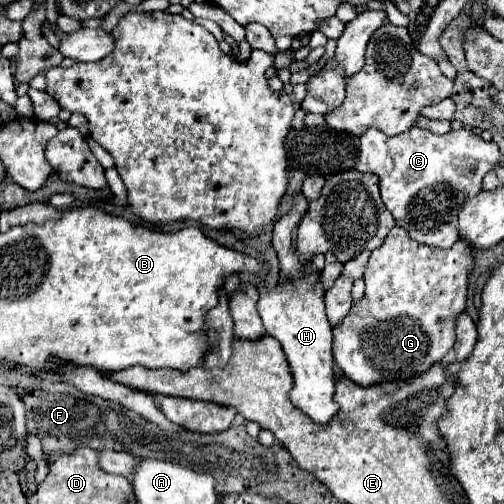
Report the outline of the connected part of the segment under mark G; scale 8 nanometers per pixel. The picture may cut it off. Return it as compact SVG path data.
M395 226L381 248L371 252L365 268L365 296L355 304L339 328L333 328L333 356L341 372L359 386L409 380L439 364L455 342L455 318L465 310L473 252L457 240L449 250L415 244L405 228Z

